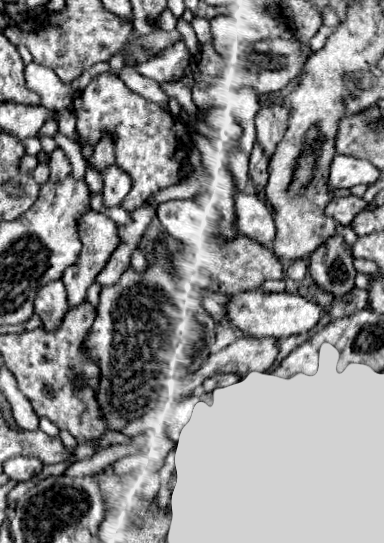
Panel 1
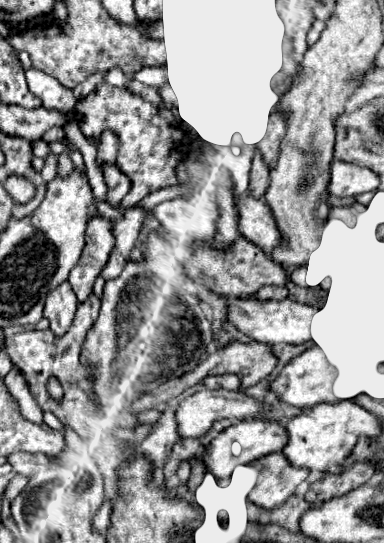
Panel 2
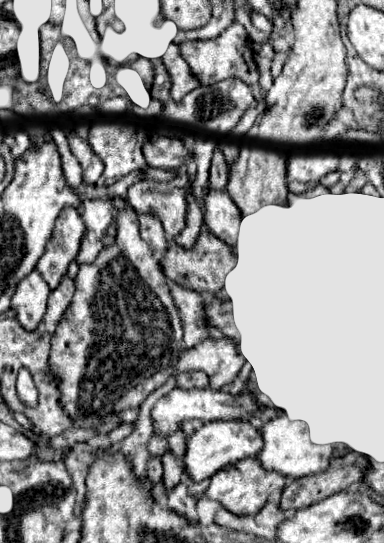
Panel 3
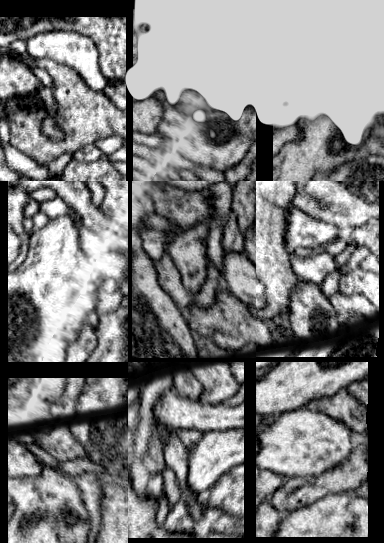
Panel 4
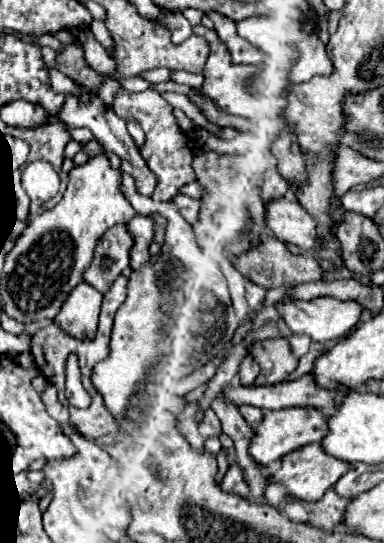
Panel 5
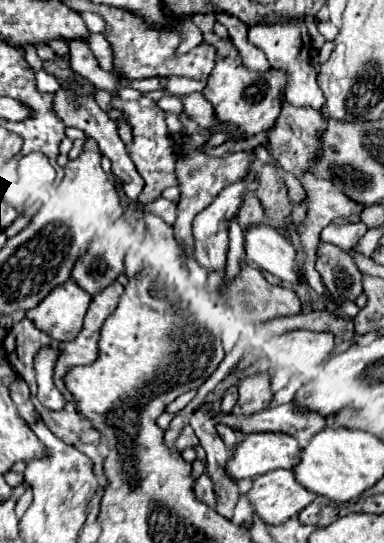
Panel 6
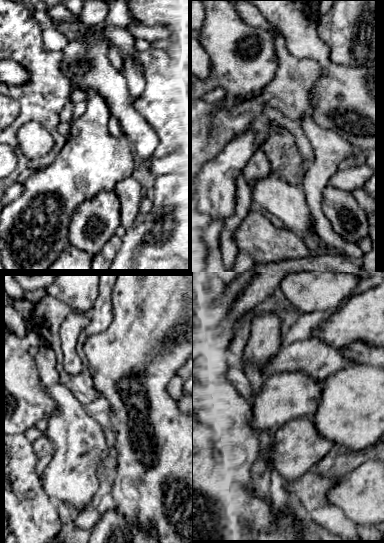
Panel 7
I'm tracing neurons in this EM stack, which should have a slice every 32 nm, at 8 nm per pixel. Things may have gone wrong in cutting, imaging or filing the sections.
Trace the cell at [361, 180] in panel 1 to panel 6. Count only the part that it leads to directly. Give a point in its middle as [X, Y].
[326, 202]

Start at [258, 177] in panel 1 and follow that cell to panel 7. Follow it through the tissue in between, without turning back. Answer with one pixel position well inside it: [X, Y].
[258, 167]

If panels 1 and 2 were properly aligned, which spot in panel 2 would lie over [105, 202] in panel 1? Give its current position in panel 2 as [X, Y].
[106, 203]

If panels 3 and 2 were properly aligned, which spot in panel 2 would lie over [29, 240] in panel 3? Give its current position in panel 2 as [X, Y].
[60, 255]

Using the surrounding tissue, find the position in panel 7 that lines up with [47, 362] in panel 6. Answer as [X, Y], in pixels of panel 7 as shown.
[73, 333]

